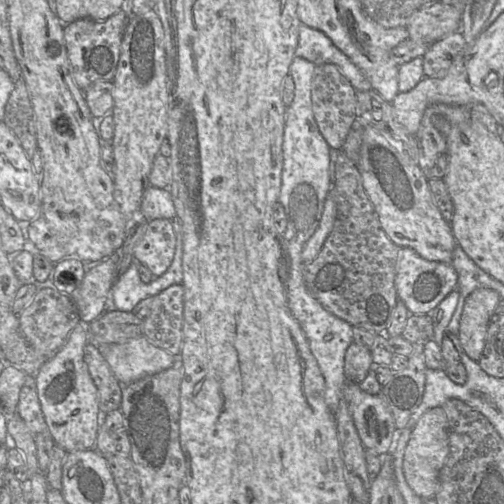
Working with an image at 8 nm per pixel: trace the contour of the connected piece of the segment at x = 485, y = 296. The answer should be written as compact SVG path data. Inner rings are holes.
M477 288L465 301L458 336L464 352L477 362L484 349L489 320L500 300L495 290Z

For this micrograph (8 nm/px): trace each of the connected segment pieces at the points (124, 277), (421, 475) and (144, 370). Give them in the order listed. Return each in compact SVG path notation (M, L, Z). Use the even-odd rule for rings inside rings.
M179 218L171 220L175 234L175 253L168 270L155 277L150 283L143 283L138 272L138 261L133 258L129 268L117 276L111 288L110 304L123 312L131 312L143 299L155 297L160 292L174 284L181 284L182 273L182 226Z
M434 407L426 411L412 429L403 458L403 472L406 482L423 500L435 498L440 484L440 472L448 455L448 420L441 407Z
M143 335L122 343L101 346L116 379L127 385L170 368L174 356L151 344Z

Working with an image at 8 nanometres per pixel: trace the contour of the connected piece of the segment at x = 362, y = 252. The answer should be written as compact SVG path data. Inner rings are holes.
M342 152L335 164L335 183L329 195L335 200L337 217L317 257L304 265L306 286L324 309L352 327L385 333L398 300L395 275L400 247L382 229L356 164Z

